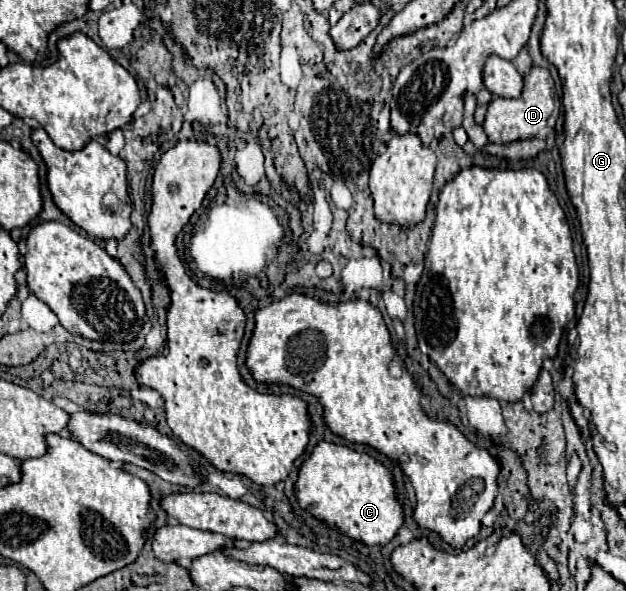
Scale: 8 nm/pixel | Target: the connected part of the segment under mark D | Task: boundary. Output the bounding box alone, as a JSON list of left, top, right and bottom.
[483,66,561,144]

